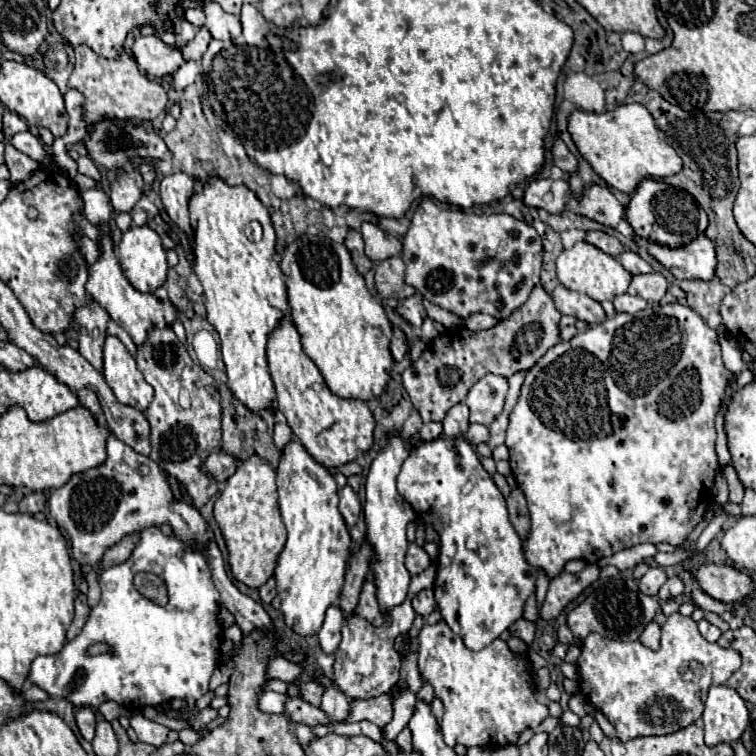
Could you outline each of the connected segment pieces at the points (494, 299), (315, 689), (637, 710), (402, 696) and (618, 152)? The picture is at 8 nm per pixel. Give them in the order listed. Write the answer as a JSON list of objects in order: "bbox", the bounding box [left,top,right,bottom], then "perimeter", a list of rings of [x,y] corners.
[{"bbox":[403,198,543,320],"perimeter":[[[423,198],[419,202],[415,214],[413,214],[409,232],[405,234],[405,240],[403,240],[403,262],[407,266],[407,270],[405,270],[405,282],[409,286],[413,286],[425,300],[429,300],[429,302],[433,302],[433,304],[437,304],[437,306],[441,306],[441,308],[445,308],[445,310],[461,316],[461,318],[467,318],[467,316],[473,316],[473,314],[481,312],[481,314],[495,316],[497,320],[507,320],[515,310],[519,310],[527,302],[531,290],[539,284],[539,272],[541,272],[541,260],[543,260],[541,250],[543,250],[543,244],[541,244],[541,238],[539,238],[537,230],[531,224],[521,222],[521,220],[509,216],[509,214],[489,214],[489,216],[483,214],[483,216],[477,216],[477,214],[467,214],[463,210],[443,210],[431,198]]]},{"bbox":[299,682,323,706],"perimeter":[[[299,682],[299,692],[301,692],[301,698],[305,702],[309,702],[311,706],[319,706],[321,704],[323,688],[317,682]]]},{"bbox":[577,612,741,742],"perimeter":[[[679,612],[671,614],[661,628],[663,628],[661,648],[655,652],[643,646],[639,640],[617,642],[617,640],[607,640],[597,633],[590,633],[581,644],[581,656],[577,662],[581,692],[615,726],[617,738],[621,742],[627,742],[639,736],[671,734],[679,728],[685,728],[697,722],[703,714],[703,694],[707,694],[709,686],[725,684],[729,676],[741,666],[741,656],[737,650],[721,648],[717,642],[707,642],[699,634],[697,624],[691,618],[681,616]]]},{"bbox":[383,688,417,740],"perimeter":[[[397,688],[393,694],[393,720],[383,728],[385,740],[395,740],[399,732],[409,724],[411,716],[415,714],[417,694],[407,688]]]},{"bbox":[569,104,683,194],"perimeter":[[[621,104],[601,114],[575,110],[569,116],[569,134],[589,166],[619,192],[631,194],[643,178],[665,178],[683,168],[681,158],[661,138],[651,114],[641,104]]]}]

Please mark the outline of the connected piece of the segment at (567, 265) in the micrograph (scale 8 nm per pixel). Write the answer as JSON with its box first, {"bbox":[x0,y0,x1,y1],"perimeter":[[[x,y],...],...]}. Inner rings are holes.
{"bbox":[557,242,631,302],"perimeter":[[[577,242],[571,250],[563,250],[557,258],[557,276],[559,282],[579,294],[587,294],[589,298],[597,300],[597,302],[605,302],[605,300],[615,300],[617,296],[625,294],[629,284],[631,284],[631,274],[623,268],[623,264],[619,260],[615,260],[613,256],[601,252],[599,248],[595,248],[593,244],[587,242]]]}

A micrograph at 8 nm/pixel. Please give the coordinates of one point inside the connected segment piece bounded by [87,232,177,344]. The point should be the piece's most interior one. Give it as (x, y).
(135, 312)

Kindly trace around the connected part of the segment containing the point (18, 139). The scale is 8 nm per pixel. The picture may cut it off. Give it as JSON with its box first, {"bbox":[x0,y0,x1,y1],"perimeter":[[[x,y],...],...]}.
{"bbox":[11,132,47,166],"perimeter":[[[23,132],[23,134],[15,134],[11,138],[11,144],[17,148],[17,150],[23,150],[27,156],[31,156],[35,162],[39,162],[43,166],[43,160],[47,158],[47,150],[43,146],[43,142],[33,136],[31,132]]]}

